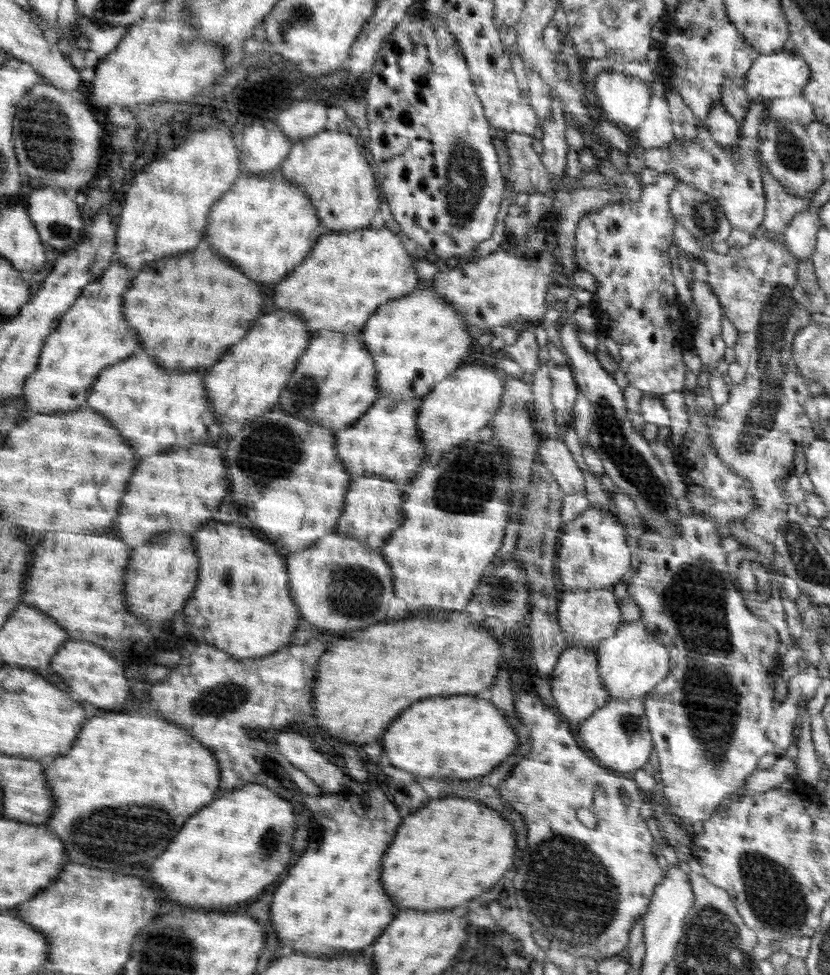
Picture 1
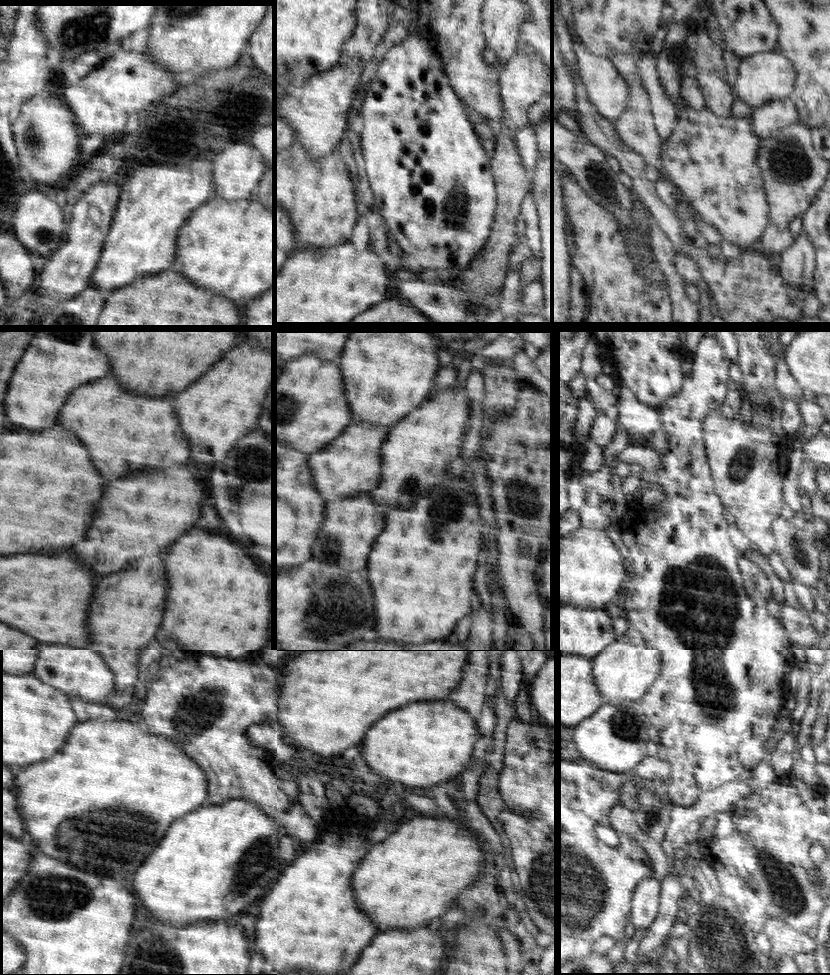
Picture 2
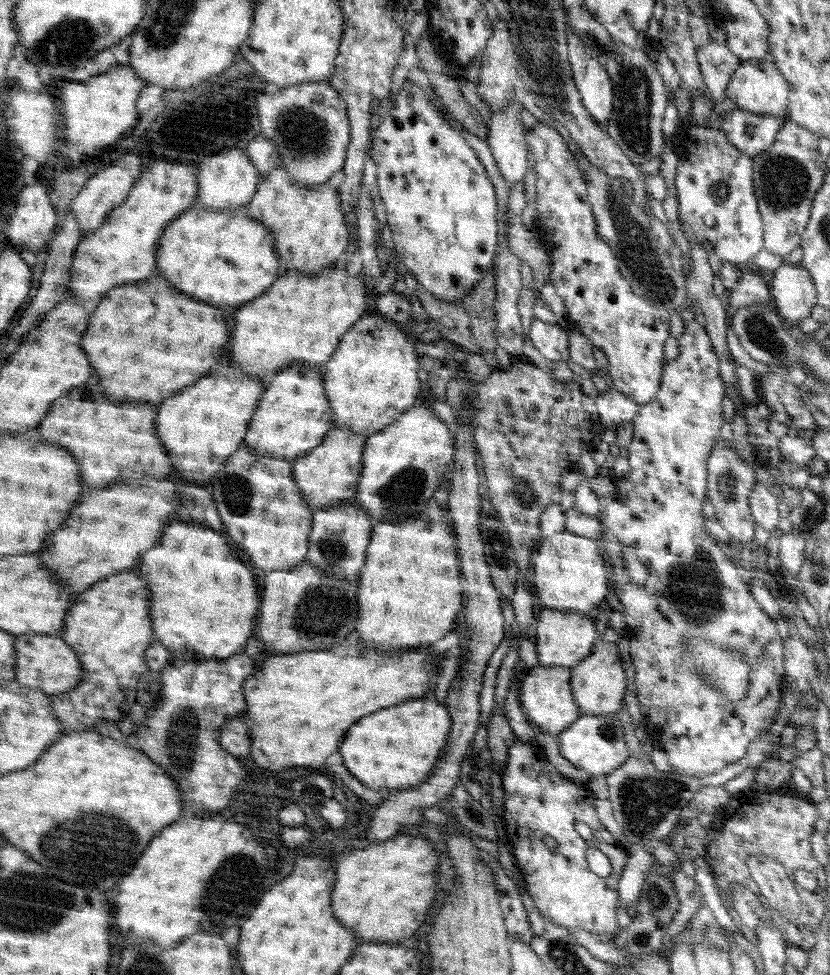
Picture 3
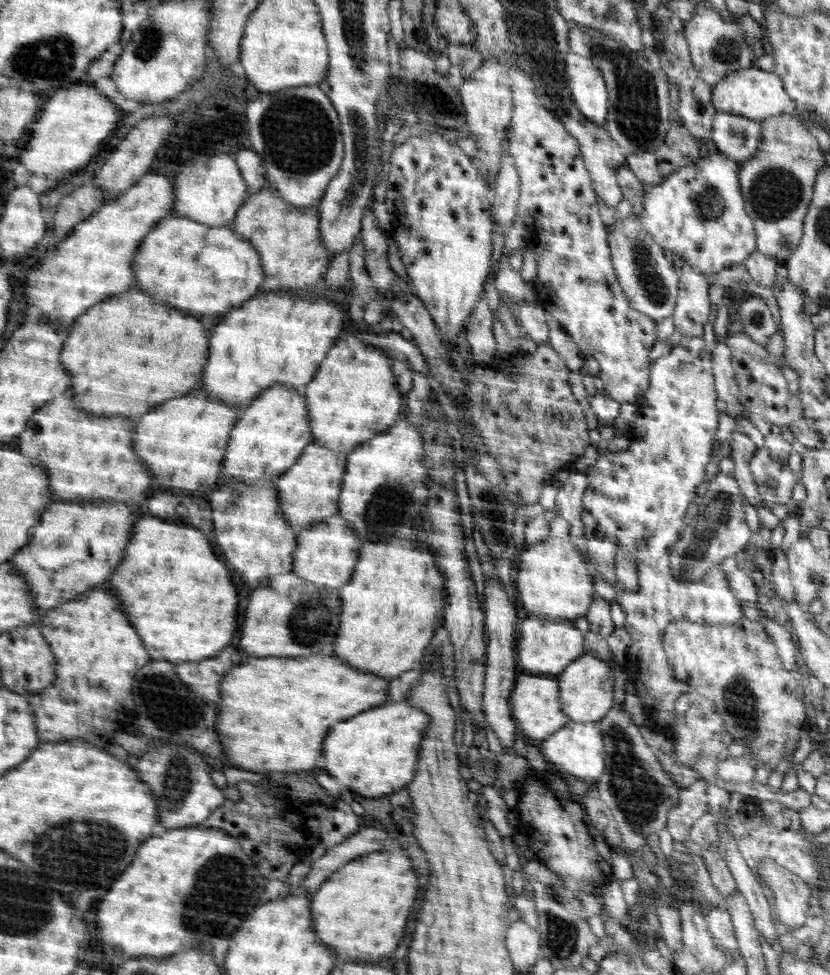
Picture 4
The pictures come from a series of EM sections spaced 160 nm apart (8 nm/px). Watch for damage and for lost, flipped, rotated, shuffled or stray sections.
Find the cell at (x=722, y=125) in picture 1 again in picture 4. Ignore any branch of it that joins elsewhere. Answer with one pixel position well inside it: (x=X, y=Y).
(x=717, y=49)

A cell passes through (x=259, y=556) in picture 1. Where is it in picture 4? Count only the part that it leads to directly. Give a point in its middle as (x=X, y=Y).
(x=185, y=599)

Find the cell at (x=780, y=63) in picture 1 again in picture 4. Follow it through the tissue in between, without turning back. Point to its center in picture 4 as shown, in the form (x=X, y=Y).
(x=752, y=93)

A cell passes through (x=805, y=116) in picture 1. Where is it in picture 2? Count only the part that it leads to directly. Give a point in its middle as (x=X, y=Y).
(x=766, y=119)

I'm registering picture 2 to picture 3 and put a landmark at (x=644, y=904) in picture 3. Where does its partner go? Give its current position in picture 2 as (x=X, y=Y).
(x=651, y=902)

